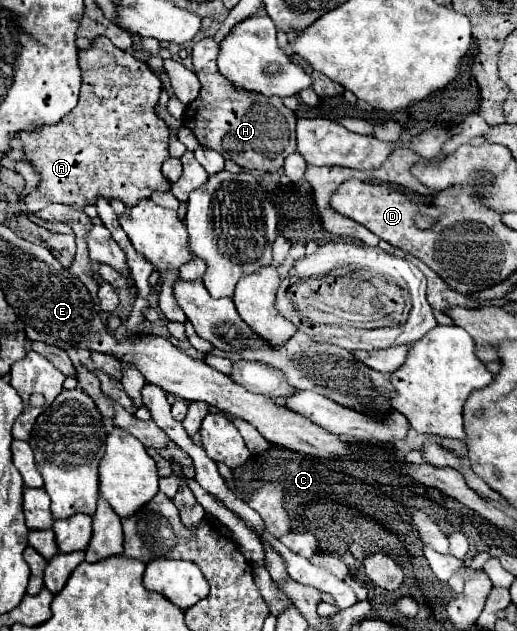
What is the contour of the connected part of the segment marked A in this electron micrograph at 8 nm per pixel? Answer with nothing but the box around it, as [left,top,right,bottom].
[17,36,171,212]

